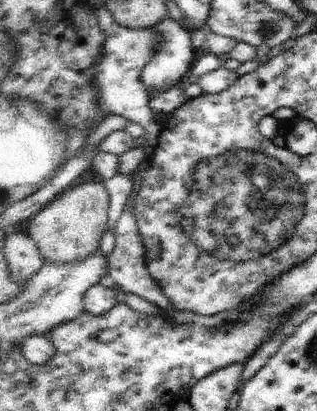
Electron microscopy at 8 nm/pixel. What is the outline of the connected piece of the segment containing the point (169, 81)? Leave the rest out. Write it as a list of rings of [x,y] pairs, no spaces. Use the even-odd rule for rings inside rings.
[[[168,17],[156,29],[164,37],[158,55],[144,69],[143,78],[150,93],[164,93],[180,86],[183,78],[190,74],[198,59],[198,50],[194,48],[190,31],[176,19]]]

